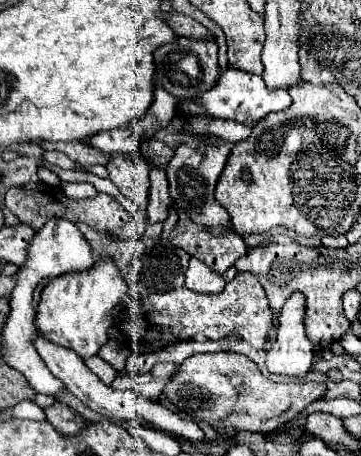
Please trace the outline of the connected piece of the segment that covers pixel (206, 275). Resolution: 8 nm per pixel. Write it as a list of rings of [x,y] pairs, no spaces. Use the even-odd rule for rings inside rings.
[[[197,258],[189,260],[189,268],[185,274],[185,286],[189,286],[189,290],[201,292],[201,294],[219,294],[219,292],[223,292],[225,284],[227,282],[225,282],[223,274],[209,270],[209,266],[205,266]]]

